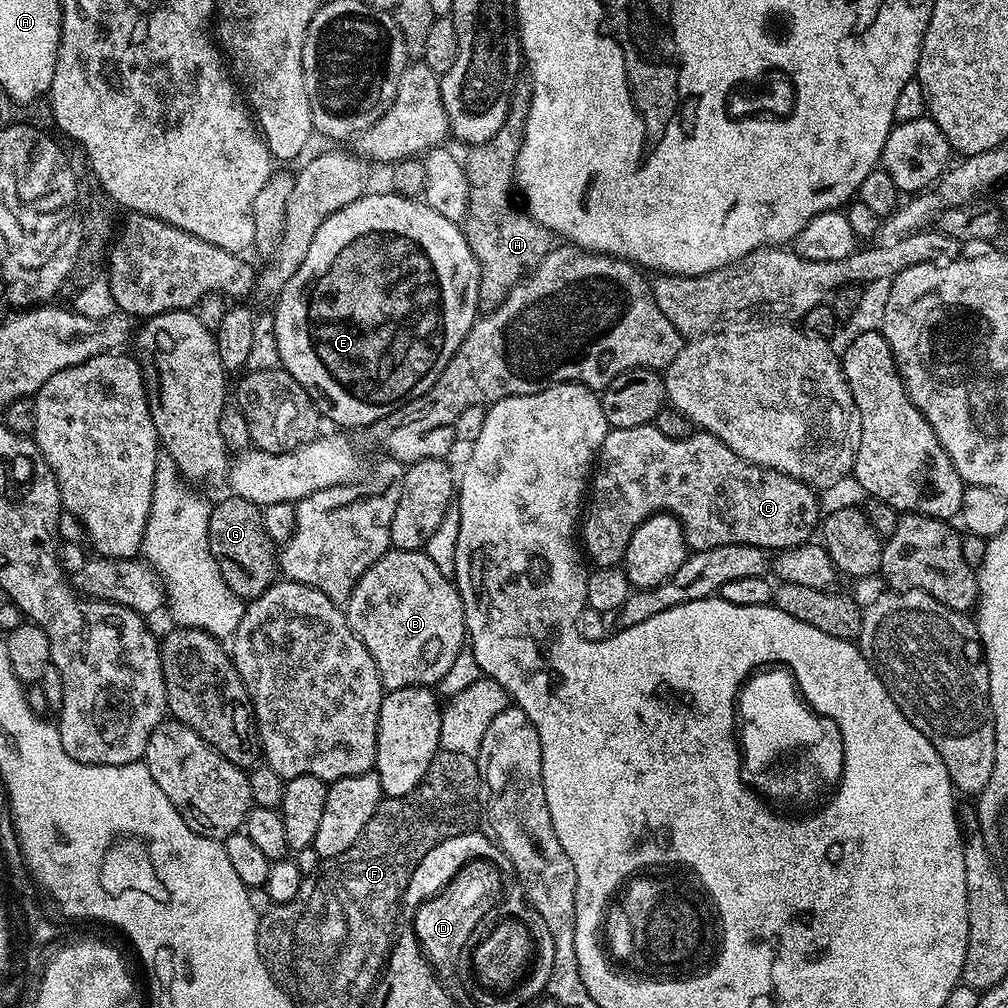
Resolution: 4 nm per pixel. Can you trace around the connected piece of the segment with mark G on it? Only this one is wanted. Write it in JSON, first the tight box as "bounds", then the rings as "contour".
{"bounds":[210,495,278,602],"contour":[[[225,495],[226,498],[219,505],[213,507],[210,514],[210,550],[222,570],[222,578],[226,578],[226,586],[234,590],[234,594],[241,600],[247,602],[258,598],[271,584],[275,584],[278,579],[278,548],[273,544],[270,534],[266,534],[264,523],[262,522],[261,505],[254,502],[246,502],[246,498]]]}

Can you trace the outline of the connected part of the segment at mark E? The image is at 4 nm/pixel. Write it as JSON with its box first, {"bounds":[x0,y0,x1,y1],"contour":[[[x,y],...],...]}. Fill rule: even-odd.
{"bounds":[275,191,480,429],"contour":[[[369,191],[356,201],[350,202],[344,209],[326,218],[314,240],[310,242],[310,250],[302,266],[286,282],[282,294],[275,301],[276,307],[276,352],[280,355],[279,367],[284,368],[310,394],[321,417],[332,424],[341,424],[344,428],[363,429],[375,420],[381,420],[386,414],[398,410],[406,402],[426,394],[434,382],[446,370],[446,362],[458,350],[458,346],[466,338],[466,334],[478,319],[480,302],[480,267],[464,237],[464,229],[457,221],[438,214],[427,202],[420,198],[399,196],[398,193]]]}

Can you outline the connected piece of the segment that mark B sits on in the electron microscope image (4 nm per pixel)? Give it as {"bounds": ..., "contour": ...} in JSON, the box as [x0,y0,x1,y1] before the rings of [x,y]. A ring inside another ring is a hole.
{"bounds":[348,550,465,692],"contour":[[[389,550],[368,567],[348,596],[350,630],[370,650],[388,692],[439,685],[454,658],[465,651],[462,598],[444,572],[441,565],[430,562],[427,551]]]}

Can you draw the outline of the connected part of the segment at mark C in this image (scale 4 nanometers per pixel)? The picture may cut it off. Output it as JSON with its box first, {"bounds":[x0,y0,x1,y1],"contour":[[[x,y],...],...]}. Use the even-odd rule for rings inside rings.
{"bounds":[582,423,822,568],"contour":[[[655,423],[613,428],[602,442],[590,476],[590,495],[582,520],[582,548],[588,551],[595,567],[615,568],[623,561],[634,530],[656,512],[669,513],[680,521],[692,552],[705,552],[714,546],[731,544],[749,544],[769,550],[793,548],[809,543],[821,527],[822,511],[816,496],[819,496],[817,489],[809,484],[742,459],[726,446],[726,442],[709,432],[696,430],[690,437],[675,440],[662,434]]]}

